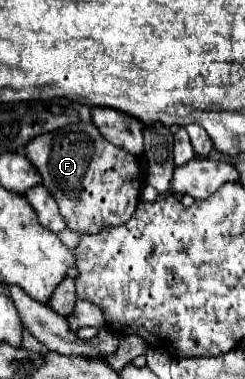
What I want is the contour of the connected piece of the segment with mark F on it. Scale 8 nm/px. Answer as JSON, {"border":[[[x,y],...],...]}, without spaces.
{"border":[[[76,122],[60,132],[40,134],[26,146],[26,156],[42,174],[44,186],[56,198],[66,226],[78,234],[98,234],[102,228],[124,224],[134,214],[140,202],[140,192],[146,186],[140,158],[104,140],[94,124]]]}

